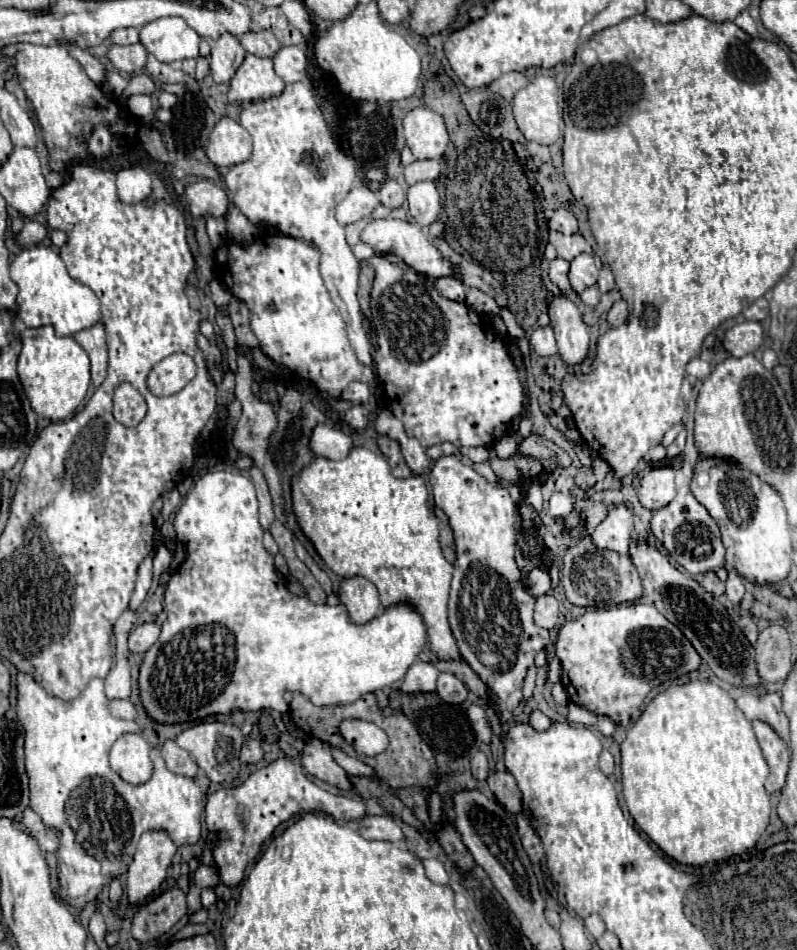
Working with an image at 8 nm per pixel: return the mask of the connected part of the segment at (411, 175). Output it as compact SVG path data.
M434 159L414 161L412 165L404 167L404 177L408 185L414 185L418 181L436 181L440 175L440 163Z

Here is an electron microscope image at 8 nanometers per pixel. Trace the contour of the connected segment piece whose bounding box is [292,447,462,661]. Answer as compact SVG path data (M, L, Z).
M354 447L352 453L342 461L330 461L316 457L300 475L292 479L294 513L300 521L302 531L316 547L324 563L340 577L360 575L372 581L380 593L382 607L400 603L412 605L426 625L430 651L442 661L462 661L456 639L448 625L448 591L452 581L452 565L444 559L438 535L438 519L428 503L428 489L422 477L396 479L382 455L376 455L364 447Z

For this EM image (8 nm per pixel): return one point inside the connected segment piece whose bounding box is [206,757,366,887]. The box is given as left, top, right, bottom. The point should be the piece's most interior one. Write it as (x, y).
(243, 817)

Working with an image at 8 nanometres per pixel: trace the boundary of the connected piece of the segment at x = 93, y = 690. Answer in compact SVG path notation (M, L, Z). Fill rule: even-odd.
M18 673L18 703L16 713L20 725L26 731L26 775L30 779L30 807L42 817L44 825L60 831L60 847L58 855L58 899L64 905L72 905L78 911L84 909L86 903L96 901L96 895L102 891L104 883L110 883L112 877L120 877L128 871L132 861L136 843L140 835L148 829L164 829L170 833L176 845L194 845L198 843L198 825L202 825L202 791L194 779L176 775L166 769L166 763L158 749L154 749L154 777L144 785L128 785L122 781L118 773L114 773L108 765L108 751L112 743L124 733L140 731L134 721L116 719L108 713L108 699L104 695L104 679L92 679L84 693L70 703L64 703L52 695L48 695L32 677L26 673ZM78 873L84 881L88 881L88 891L76 893L72 891L72 875Z

